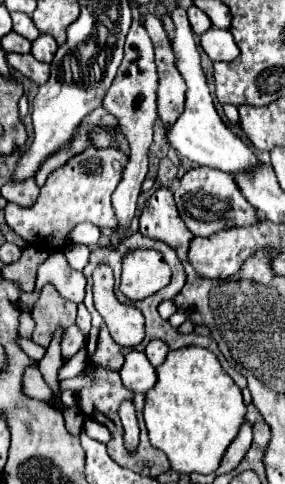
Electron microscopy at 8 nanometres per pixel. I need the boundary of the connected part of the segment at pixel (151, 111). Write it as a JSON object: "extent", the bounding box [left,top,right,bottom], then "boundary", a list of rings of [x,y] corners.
{"extent":[104,4,158,228],"boundary":[[[132,4],[132,16],[134,16],[134,22],[132,22],[132,28],[130,28],[128,38],[126,38],[124,60],[116,72],[116,78],[112,80],[108,96],[104,98],[104,108],[108,112],[112,112],[114,116],[118,116],[120,130],[130,142],[128,166],[122,174],[122,180],[120,180],[116,192],[112,194],[112,206],[114,206],[120,228],[128,228],[130,220],[134,218],[140,188],[142,188],[142,182],[144,182],[146,172],[148,172],[148,148],[152,144],[152,128],[154,128],[154,122],[158,118],[158,114],[156,114],[156,80],[158,80],[158,76],[156,76],[152,42],[148,40],[148,34],[144,32],[144,26],[140,24],[142,14],[138,12],[136,4]]]}

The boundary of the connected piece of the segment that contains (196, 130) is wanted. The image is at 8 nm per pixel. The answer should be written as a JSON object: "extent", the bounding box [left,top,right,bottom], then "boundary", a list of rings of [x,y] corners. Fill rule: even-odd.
{"extent":[166,8,260,174],"boundary":[[[174,8],[172,10],[172,20],[176,24],[176,34],[174,34],[174,54],[176,54],[176,66],[182,74],[182,78],[186,80],[188,92],[186,92],[186,110],[182,112],[182,116],[168,128],[166,132],[166,140],[168,144],[182,154],[184,158],[200,164],[200,166],[212,166],[212,168],[220,168],[222,172],[228,174],[236,174],[236,172],[246,172],[250,168],[254,168],[260,160],[256,158],[256,154],[238,138],[232,134],[232,130],[222,122],[222,118],[218,116],[214,104],[212,104],[212,96],[206,84],[206,78],[202,74],[202,66],[200,66],[200,54],[196,50],[194,44],[194,34],[186,16],[184,8]]]}

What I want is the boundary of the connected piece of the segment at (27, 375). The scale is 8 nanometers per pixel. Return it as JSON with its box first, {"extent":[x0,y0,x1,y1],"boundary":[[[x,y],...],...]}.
{"extent":[22,366,52,402],"boundary":[[[28,366],[24,372],[24,382],[22,382],[22,392],[26,398],[32,400],[42,400],[48,402],[52,398],[50,386],[44,382],[42,374],[36,370],[36,366]]]}

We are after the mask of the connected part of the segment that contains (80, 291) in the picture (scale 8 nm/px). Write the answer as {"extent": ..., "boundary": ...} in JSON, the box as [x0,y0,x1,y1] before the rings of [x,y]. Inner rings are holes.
{"extent":[18,252,86,312],"boundary":[[[62,252],[50,254],[48,260],[44,264],[40,264],[37,270],[35,289],[31,293],[22,295],[18,306],[22,312],[30,312],[33,304],[36,303],[40,295],[40,290],[44,284],[54,284],[56,290],[60,292],[60,296],[64,296],[66,300],[80,304],[84,300],[84,288],[86,288],[86,278],[82,272],[72,270],[64,258]],[[64,292],[64,294],[62,294]],[[21,303],[21,305],[20,305]],[[22,305],[27,306],[22,306]]]}

